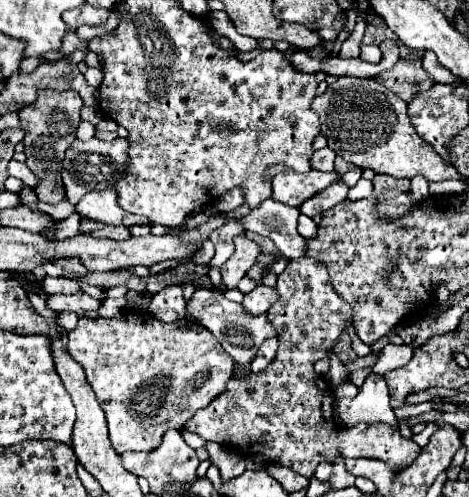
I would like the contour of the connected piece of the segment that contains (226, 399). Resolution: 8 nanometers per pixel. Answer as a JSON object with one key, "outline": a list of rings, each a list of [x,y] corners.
{"outline":[[[306,256],[298,258],[298,260],[290,260],[286,264],[286,270],[278,276],[276,292],[278,292],[278,300],[268,310],[268,318],[278,318],[278,322],[276,320],[270,320],[270,322],[274,322],[274,326],[280,334],[280,350],[278,350],[274,362],[258,374],[248,374],[244,378],[232,378],[228,382],[226,392],[222,392],[218,398],[214,398],[214,402],[210,402],[210,406],[198,410],[194,414],[194,418],[190,422],[186,422],[184,430],[196,432],[202,438],[214,440],[222,446],[232,446],[232,448],[240,450],[244,456],[262,454],[262,456],[266,456],[268,462],[288,466],[306,478],[314,476],[320,460],[328,458],[332,464],[335,464],[338,456],[342,456],[344,460],[378,458],[378,460],[384,460],[392,470],[396,470],[400,466],[410,466],[416,460],[416,456],[420,454],[420,446],[416,442],[406,440],[398,428],[386,426],[382,422],[358,424],[352,428],[343,428],[342,431],[334,420],[334,394],[332,394],[328,382],[318,374],[306,374],[306,364],[314,364],[316,360],[324,358],[326,352],[332,350],[334,344],[338,342],[338,336],[346,328],[346,324],[352,322],[352,310],[338,294],[334,294],[326,268],[318,260],[306,258]]]}

